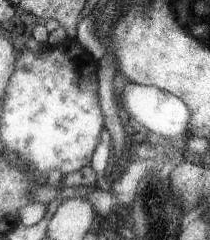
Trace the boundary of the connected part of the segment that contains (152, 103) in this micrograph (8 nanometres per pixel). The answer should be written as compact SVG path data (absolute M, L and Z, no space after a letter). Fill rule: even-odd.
M129 81L128 85L125 85L124 90L122 90L120 98L120 104L126 110L129 118L145 126L147 131L154 131L160 135L160 138L171 136L183 139L186 142L191 137L190 107L186 105L186 102L183 102L183 99L177 98L174 94L162 91L154 86L140 85Z

